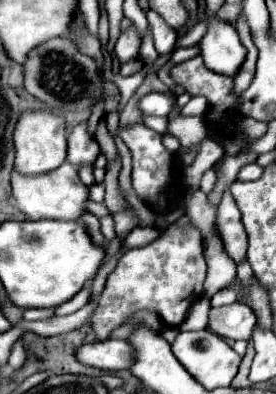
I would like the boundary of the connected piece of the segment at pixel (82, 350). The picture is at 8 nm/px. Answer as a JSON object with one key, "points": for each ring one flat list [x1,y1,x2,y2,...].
{"points":[[97,340,93,344,79,346,75,358,85,366,115,372,129,368,133,360,133,348,127,340]]}

